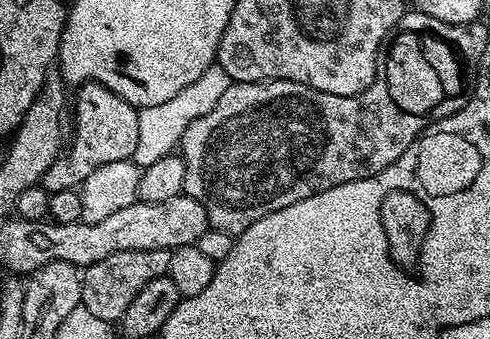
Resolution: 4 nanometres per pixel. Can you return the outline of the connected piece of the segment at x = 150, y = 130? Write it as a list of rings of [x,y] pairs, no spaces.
[[[215,63],[208,67],[208,71],[204,71],[204,75],[200,75],[200,79],[196,79],[196,83],[188,83],[188,87],[184,87],[184,91],[178,92],[172,99],[156,103],[156,107],[139,109],[139,135],[132,156],[134,164],[145,167],[171,156],[181,146],[184,131],[188,131],[193,121],[200,119],[202,115],[208,115],[208,111],[212,111],[212,107],[220,103],[230,84],[232,82],[228,71]]]

